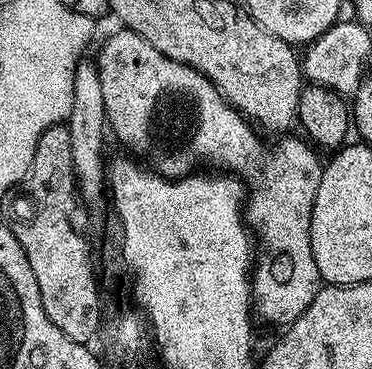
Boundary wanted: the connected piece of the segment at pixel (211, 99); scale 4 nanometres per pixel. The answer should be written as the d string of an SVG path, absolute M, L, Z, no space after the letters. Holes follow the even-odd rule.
M127 29L119 30L120 31L114 32L113 35L101 45L100 52L94 56L94 62L98 69L98 81L102 81L102 101L106 101L106 117L108 118L108 127L110 128L111 134L113 131L113 133L120 138L121 143L133 151L129 151L133 156L139 157L141 160L151 164L158 175L163 175L170 179L179 179L182 175L191 175L197 169L203 168L200 167L203 163L209 163L209 165L212 166L209 168L223 169L225 172L239 177L251 188L246 195L246 222L254 236L255 242L258 244L258 254L255 256L254 266L250 276L252 280L252 309L257 320L265 319L268 323L281 323L281 325L293 323L293 321L303 313L306 306L306 296L309 294L308 279L313 279L314 281L320 279L318 265L314 261L314 253L310 245L310 221L312 220L312 210L314 209L314 197L318 197L318 181L322 181L322 173L324 172L322 159L319 159L319 157L315 155L317 152L314 150L313 144L305 141L303 138L300 138L301 140L288 139L292 137L281 138L284 140L282 140L273 151L267 151L267 149L260 144L259 137L261 138L261 136L254 130L253 124L245 119L236 108L231 107L230 104L225 101L223 93L218 90L205 75L198 73L190 65L179 63L170 57L166 57L162 53L158 53L158 49L154 49L154 45L150 45L150 41L146 41L138 33ZM163 111L164 143L160 140L160 114L162 114Z

